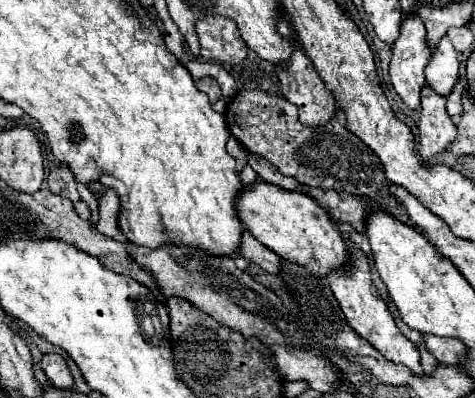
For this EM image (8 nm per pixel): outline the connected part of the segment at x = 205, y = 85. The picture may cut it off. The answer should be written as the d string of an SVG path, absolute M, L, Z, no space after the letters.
M204 77L204 79L200 79L200 81L196 83L196 87L198 87L202 93L206 93L206 95L210 97L212 103L216 103L218 99L222 99L222 89L220 89L218 81L212 79L212 77Z

